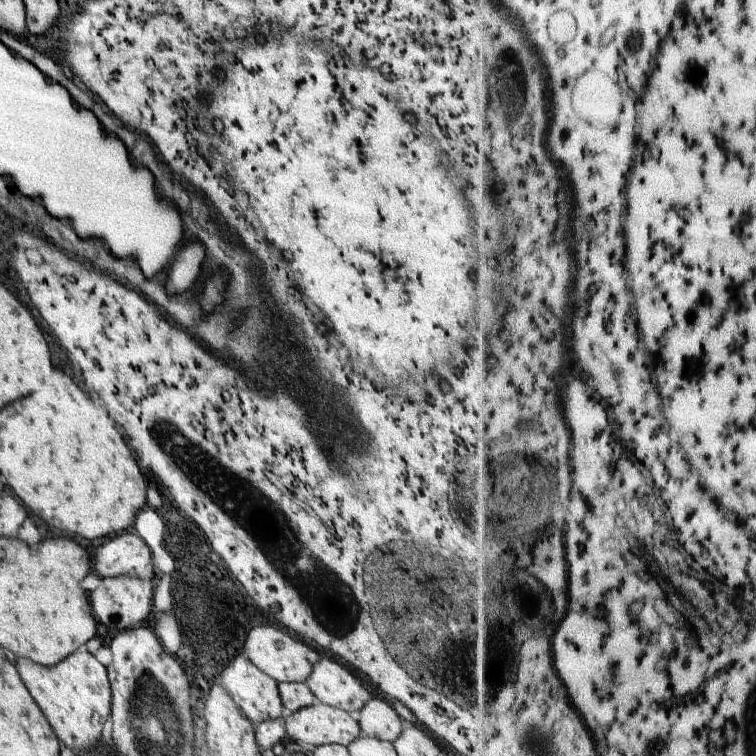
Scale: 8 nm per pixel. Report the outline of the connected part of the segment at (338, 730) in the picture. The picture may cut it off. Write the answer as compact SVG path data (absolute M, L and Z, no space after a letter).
M316 703L290 714L285 720L286 737L309 748L319 745L350 745L362 736L355 715Z

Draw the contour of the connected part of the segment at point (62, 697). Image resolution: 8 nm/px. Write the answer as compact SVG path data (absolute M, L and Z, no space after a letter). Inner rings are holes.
M85 645L54 666L42 666L30 658L16 656L16 668L28 692L66 748L86 751L101 745L104 722L111 713L112 693L107 668L90 654Z

